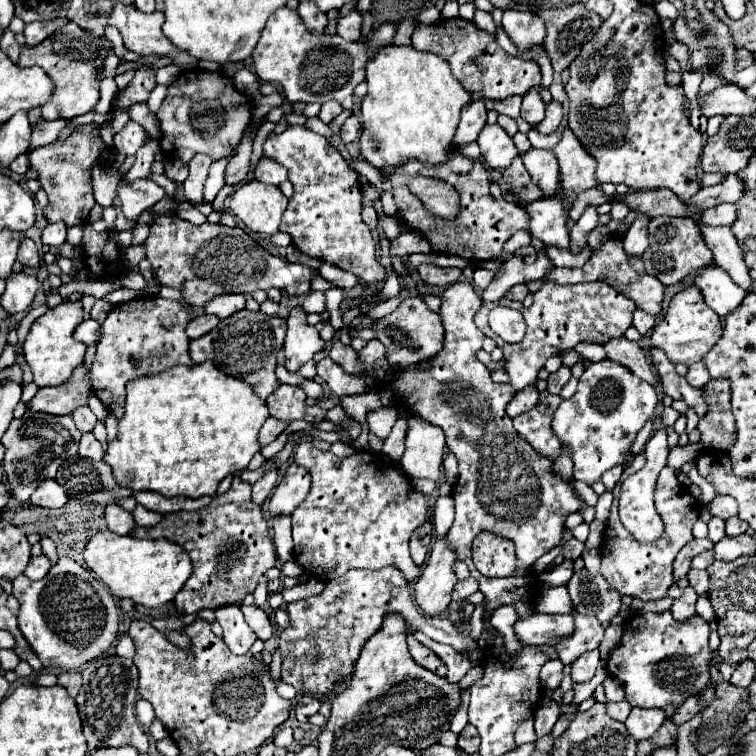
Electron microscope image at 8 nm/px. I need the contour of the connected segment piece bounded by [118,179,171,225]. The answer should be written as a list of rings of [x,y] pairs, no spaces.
[[[136,179],[136,181],[120,181],[118,195],[122,199],[122,211],[130,225],[136,225],[140,213],[152,205],[156,205],[160,199],[171,198],[164,193],[162,187],[158,187],[150,179]]]

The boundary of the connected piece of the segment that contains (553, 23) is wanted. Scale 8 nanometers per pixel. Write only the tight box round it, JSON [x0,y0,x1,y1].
[540,3,602,89]

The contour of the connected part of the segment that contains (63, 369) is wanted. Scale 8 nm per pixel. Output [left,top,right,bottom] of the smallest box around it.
[22,301,86,387]

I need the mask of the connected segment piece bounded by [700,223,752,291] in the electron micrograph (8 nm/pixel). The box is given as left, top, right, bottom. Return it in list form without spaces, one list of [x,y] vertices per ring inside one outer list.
[[[700,223],[702,237],[714,253],[714,263],[722,267],[742,289],[750,291],[752,279],[748,275],[748,267],[744,263],[742,251],[738,247],[738,239],[732,235],[730,227],[710,227]]]

